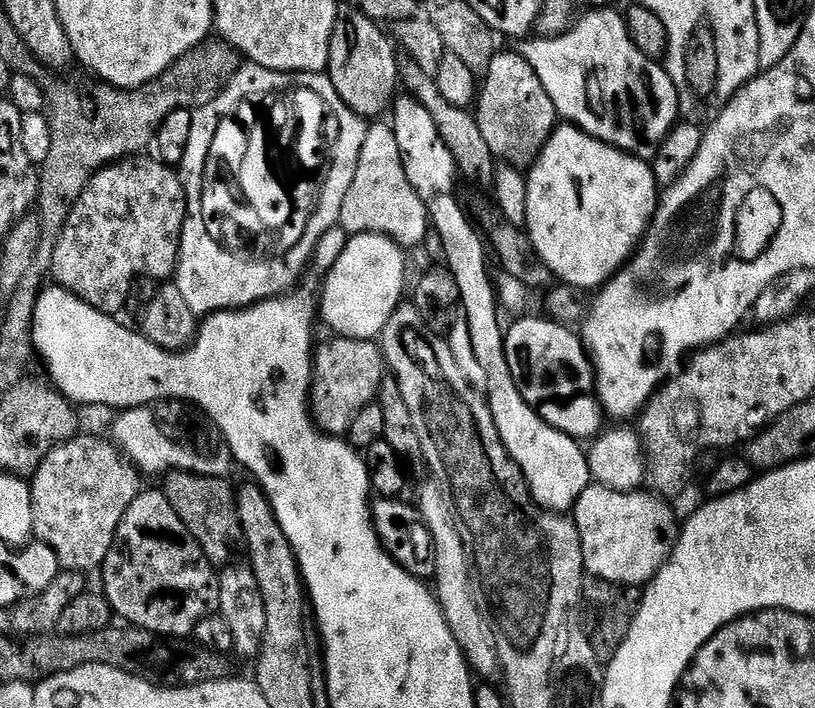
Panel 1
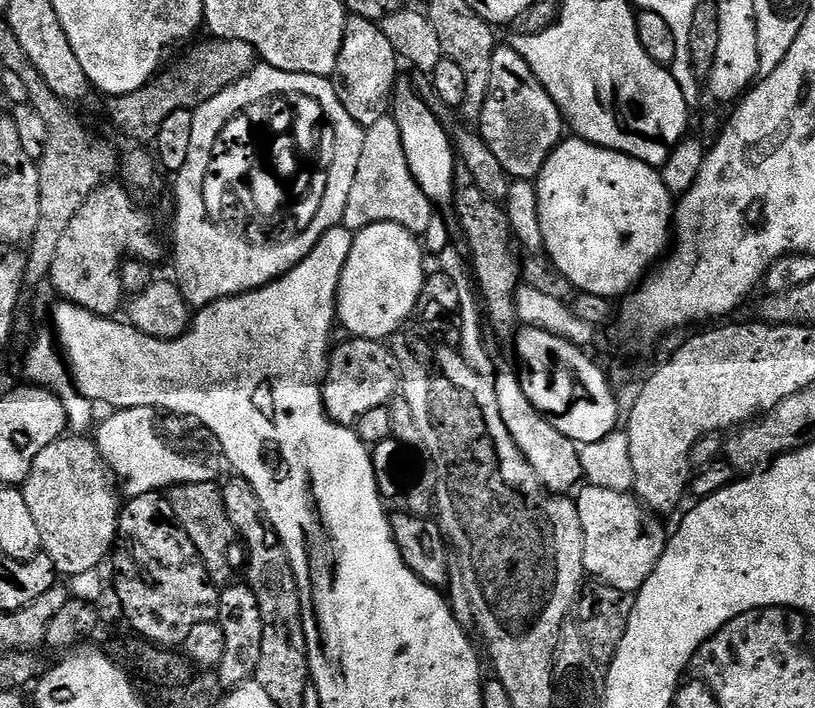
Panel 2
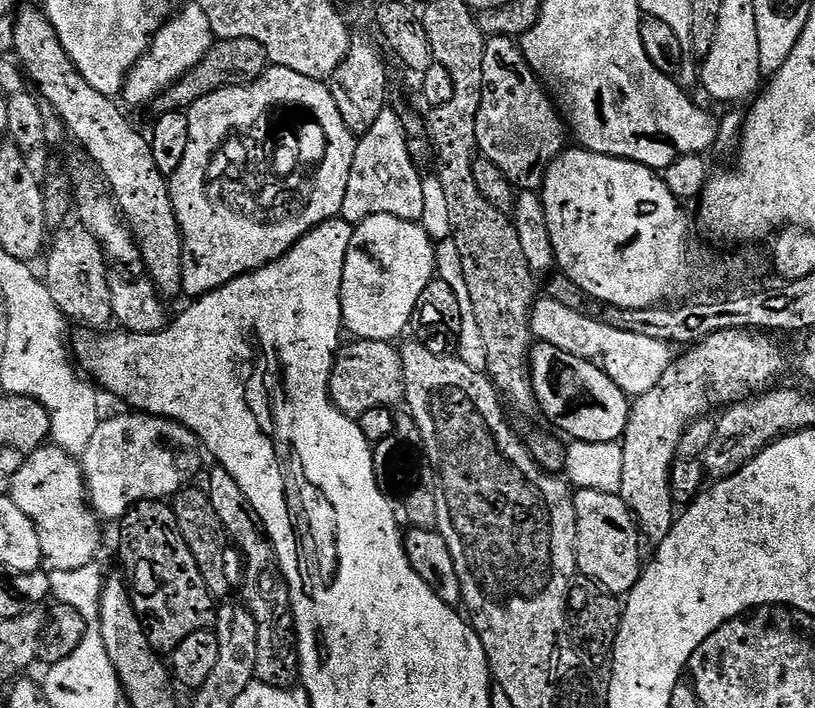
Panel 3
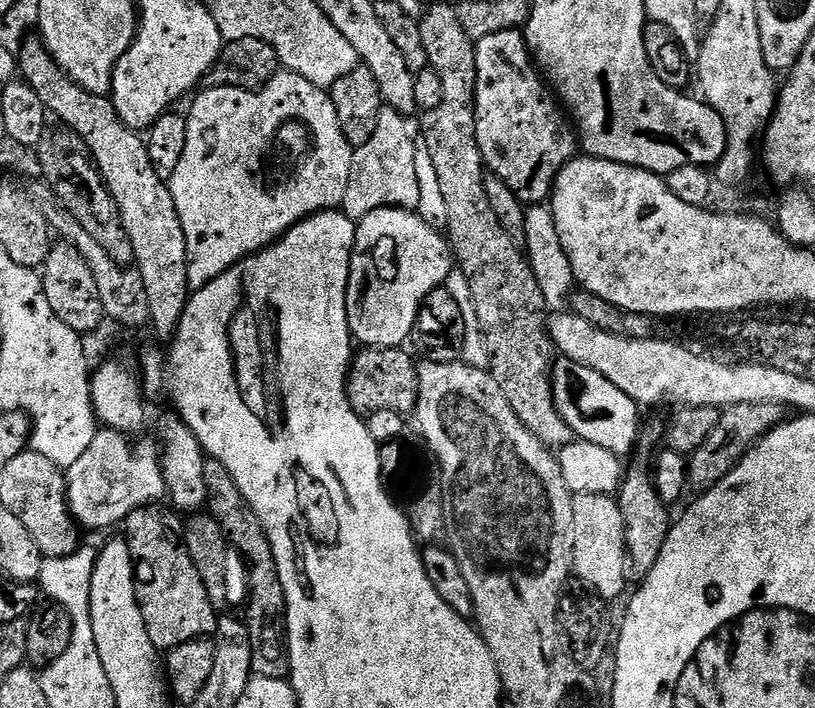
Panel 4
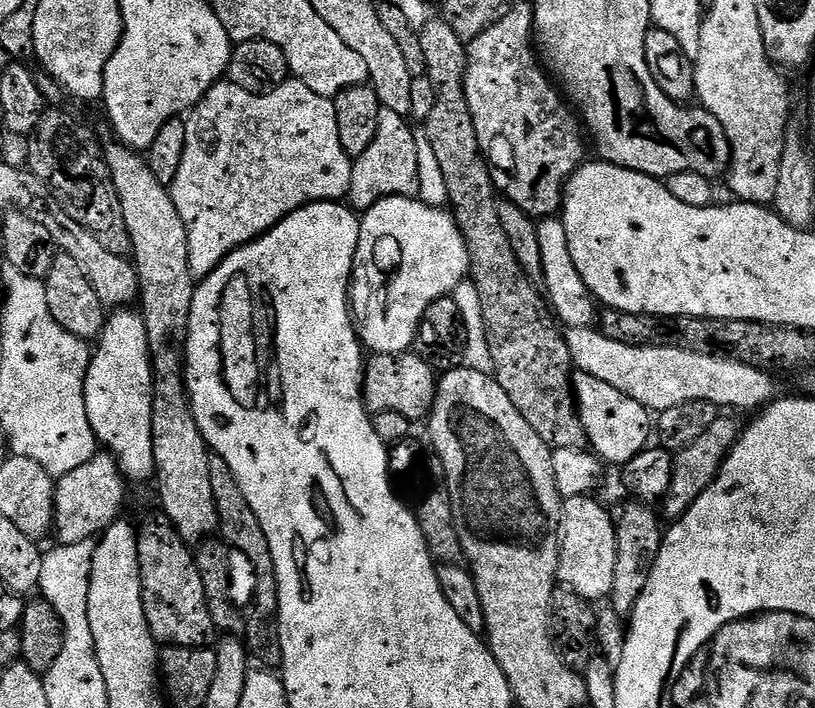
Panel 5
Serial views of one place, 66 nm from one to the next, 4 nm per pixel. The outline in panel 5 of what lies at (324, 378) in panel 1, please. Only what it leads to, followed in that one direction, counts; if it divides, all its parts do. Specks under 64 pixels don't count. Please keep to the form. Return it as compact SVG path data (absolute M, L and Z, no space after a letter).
M409 350L398 354L378 352L369 355L364 365L364 387L362 389L364 407L372 414L394 410L407 420L423 421L432 411L437 379L434 369L415 351Z

